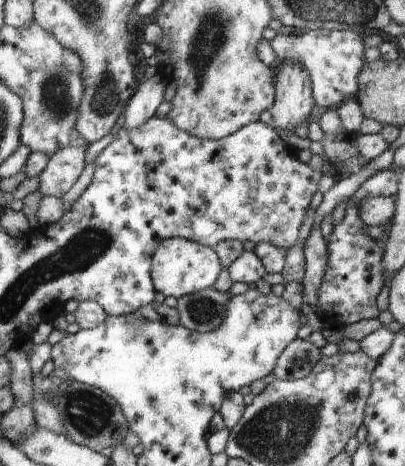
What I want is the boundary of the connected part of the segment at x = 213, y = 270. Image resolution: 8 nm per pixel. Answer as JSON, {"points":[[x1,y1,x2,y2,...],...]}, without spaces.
{"points":[[166,238,162,246,158,245,158,254,154,254,154,286,158,286,158,292,166,297,179,299,192,292,212,288,220,270,221,259,213,247,184,238]]}

